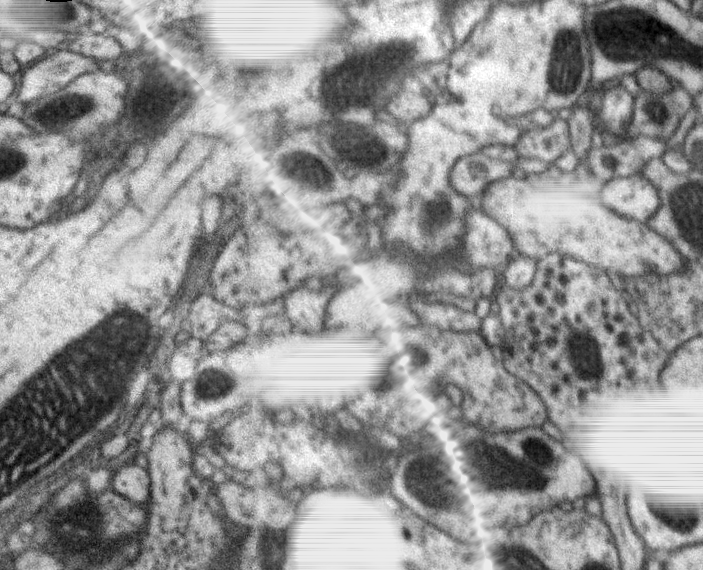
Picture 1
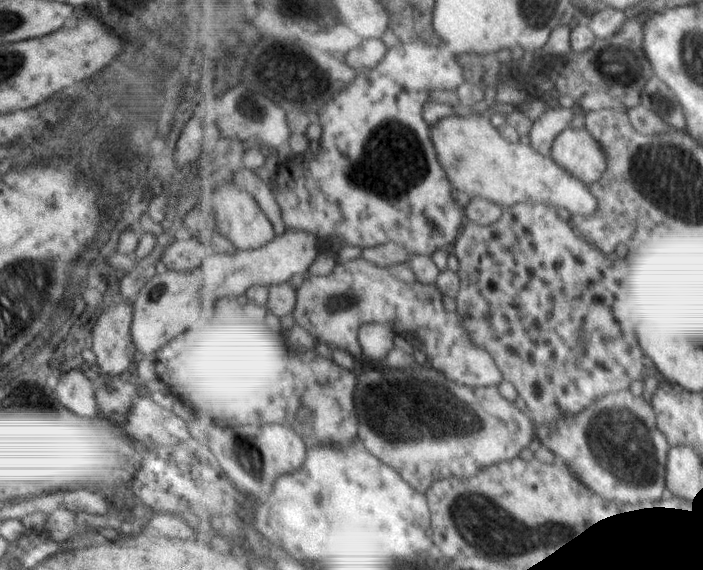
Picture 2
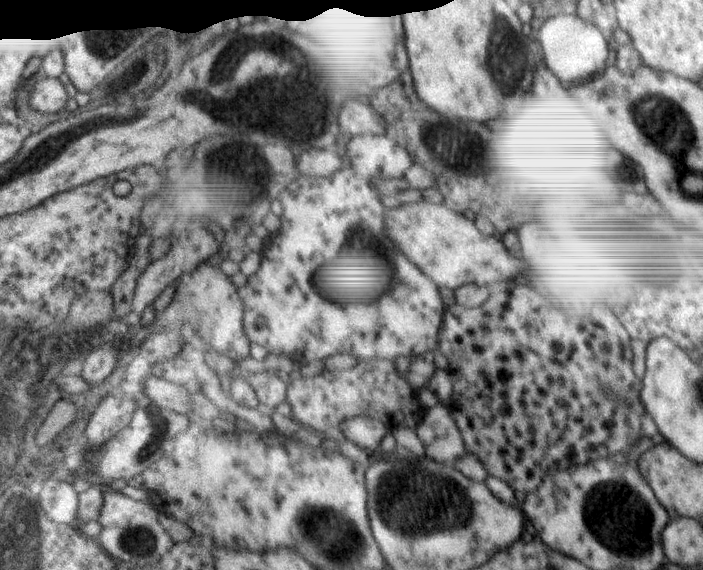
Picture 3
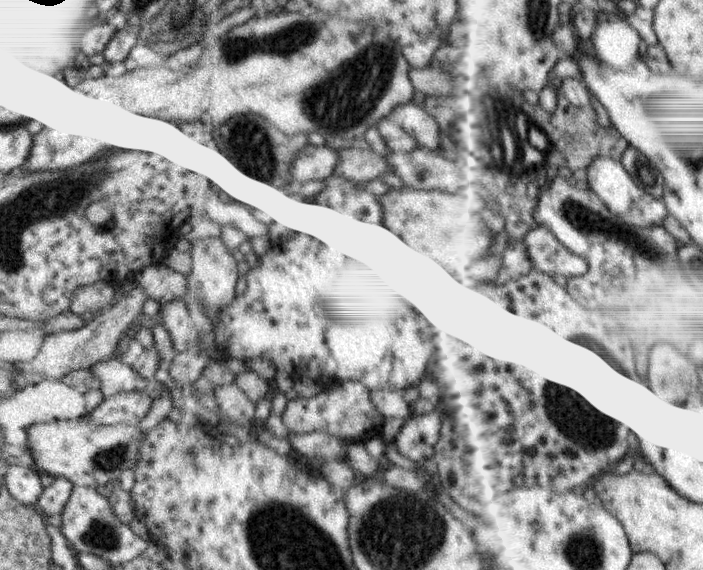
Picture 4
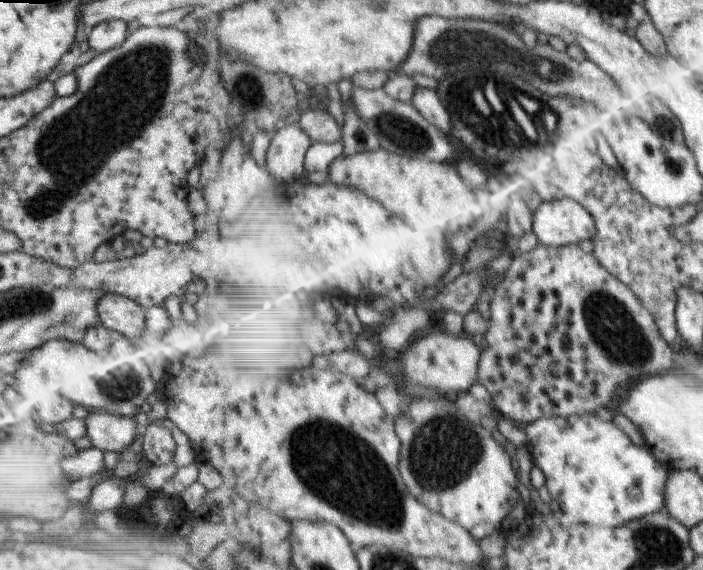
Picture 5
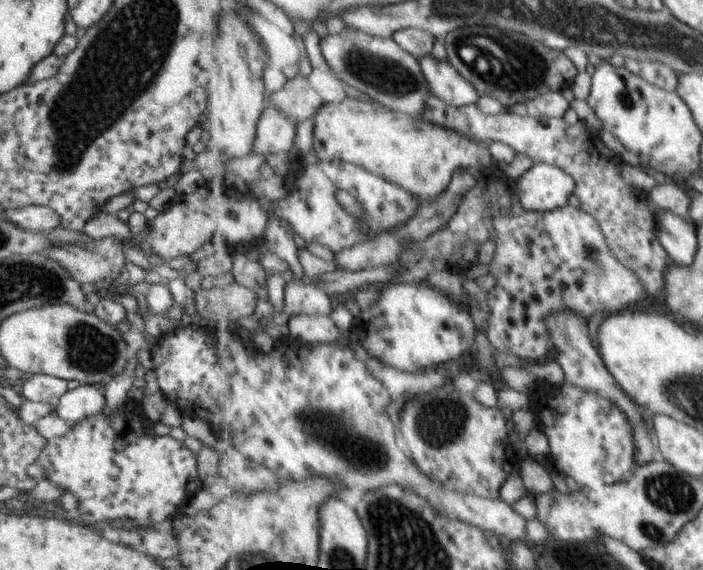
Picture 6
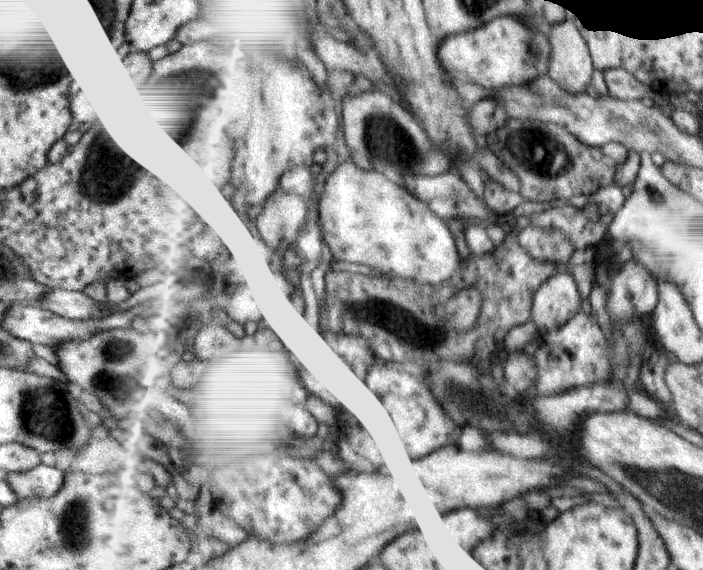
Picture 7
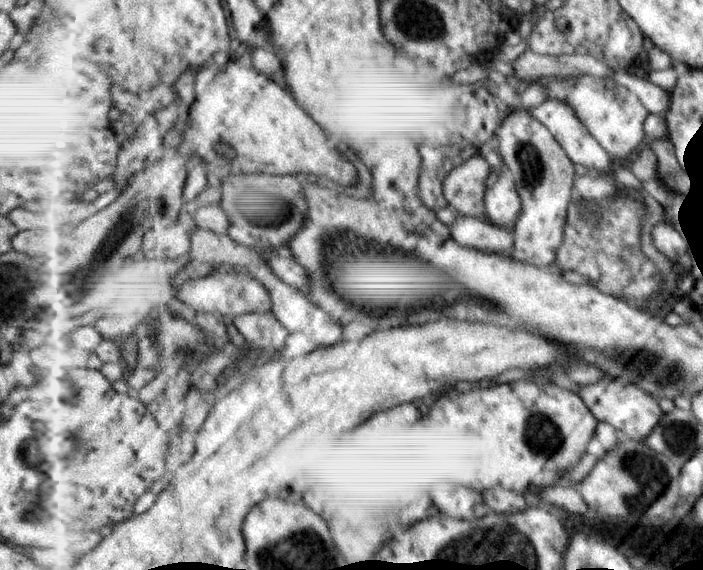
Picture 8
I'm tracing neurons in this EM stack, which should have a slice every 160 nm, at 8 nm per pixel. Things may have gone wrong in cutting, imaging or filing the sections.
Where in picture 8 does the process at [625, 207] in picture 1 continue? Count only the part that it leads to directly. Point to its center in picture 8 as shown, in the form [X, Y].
[465, 190]

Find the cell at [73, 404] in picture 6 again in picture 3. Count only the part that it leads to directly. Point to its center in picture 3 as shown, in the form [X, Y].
[130, 531]

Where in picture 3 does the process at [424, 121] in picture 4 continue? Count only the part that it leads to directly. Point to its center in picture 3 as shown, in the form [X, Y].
[357, 119]

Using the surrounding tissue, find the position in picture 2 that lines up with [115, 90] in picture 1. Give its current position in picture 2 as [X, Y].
[76, 9]

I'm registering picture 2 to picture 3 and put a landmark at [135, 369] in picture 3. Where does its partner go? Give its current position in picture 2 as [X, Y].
[147, 255]

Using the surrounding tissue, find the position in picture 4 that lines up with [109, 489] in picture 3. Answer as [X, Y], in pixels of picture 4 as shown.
[90, 486]

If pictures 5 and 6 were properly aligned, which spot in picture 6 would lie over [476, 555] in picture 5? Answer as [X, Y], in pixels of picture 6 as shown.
[480, 514]

